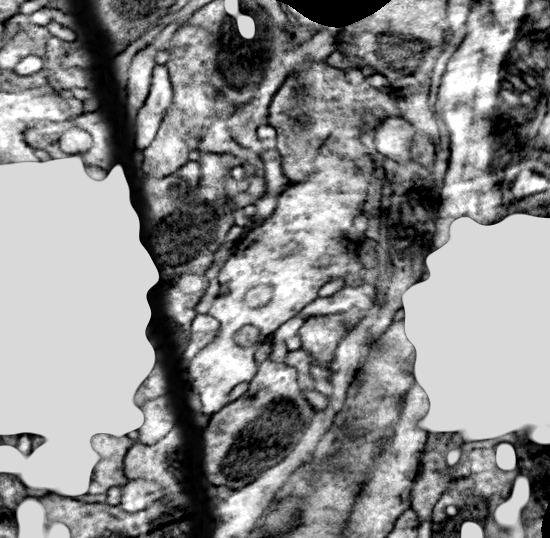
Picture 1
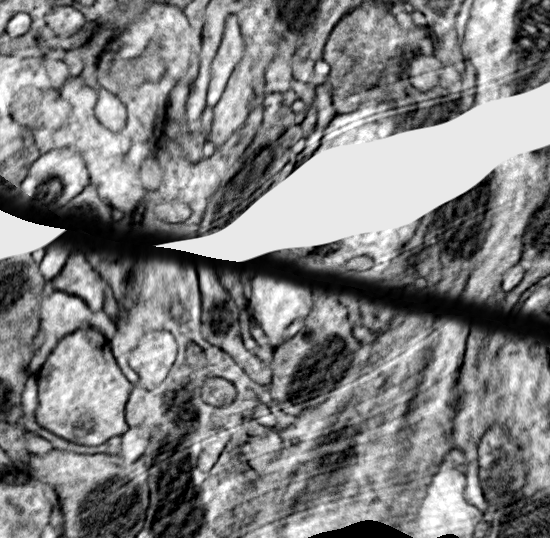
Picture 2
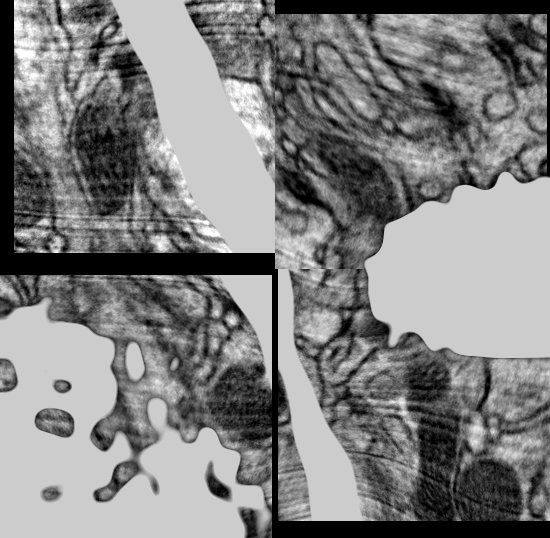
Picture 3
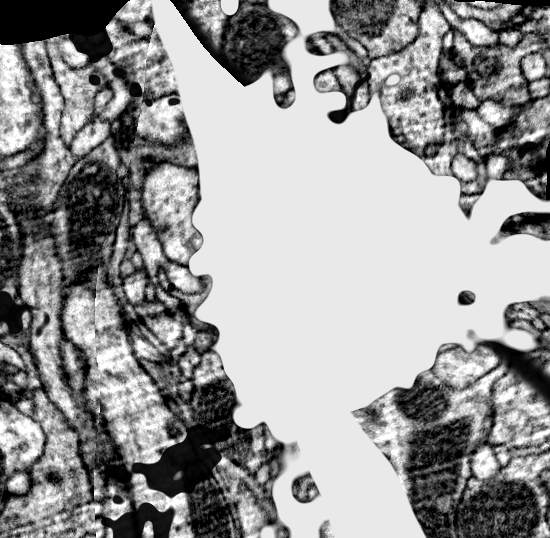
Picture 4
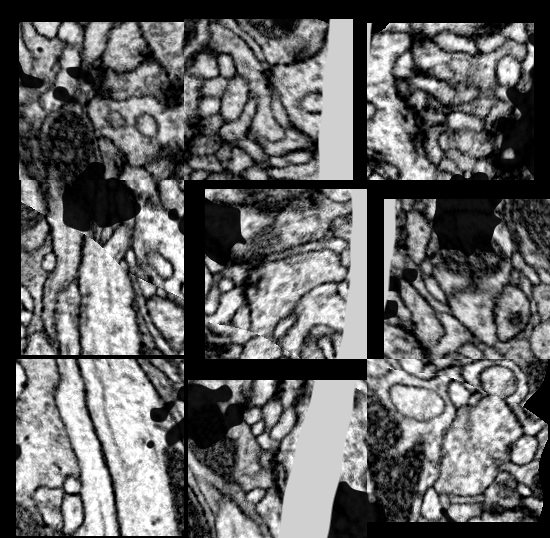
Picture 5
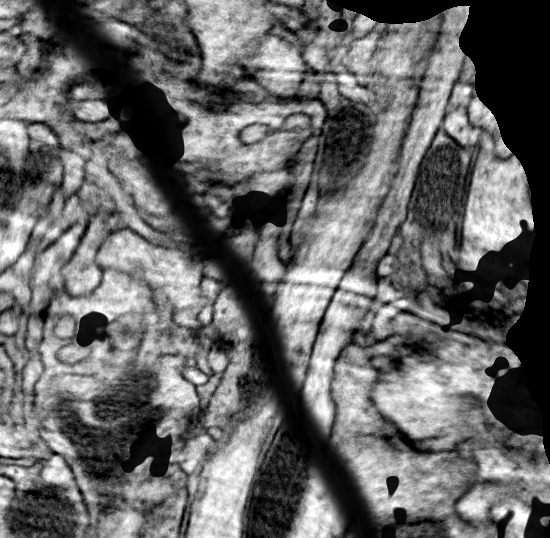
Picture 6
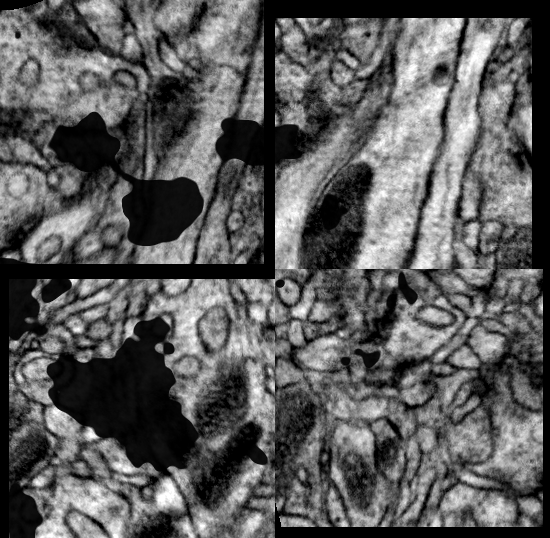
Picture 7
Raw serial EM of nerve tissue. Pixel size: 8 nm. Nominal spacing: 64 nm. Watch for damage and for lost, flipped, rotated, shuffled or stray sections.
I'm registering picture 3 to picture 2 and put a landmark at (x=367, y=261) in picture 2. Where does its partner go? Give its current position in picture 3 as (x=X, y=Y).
(x=273, y=166)

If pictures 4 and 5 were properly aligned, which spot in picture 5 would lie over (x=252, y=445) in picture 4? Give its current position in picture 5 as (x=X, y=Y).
(x=239, y=470)

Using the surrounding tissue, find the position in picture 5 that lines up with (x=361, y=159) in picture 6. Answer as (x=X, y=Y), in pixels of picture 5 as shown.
(x=62, y=170)

